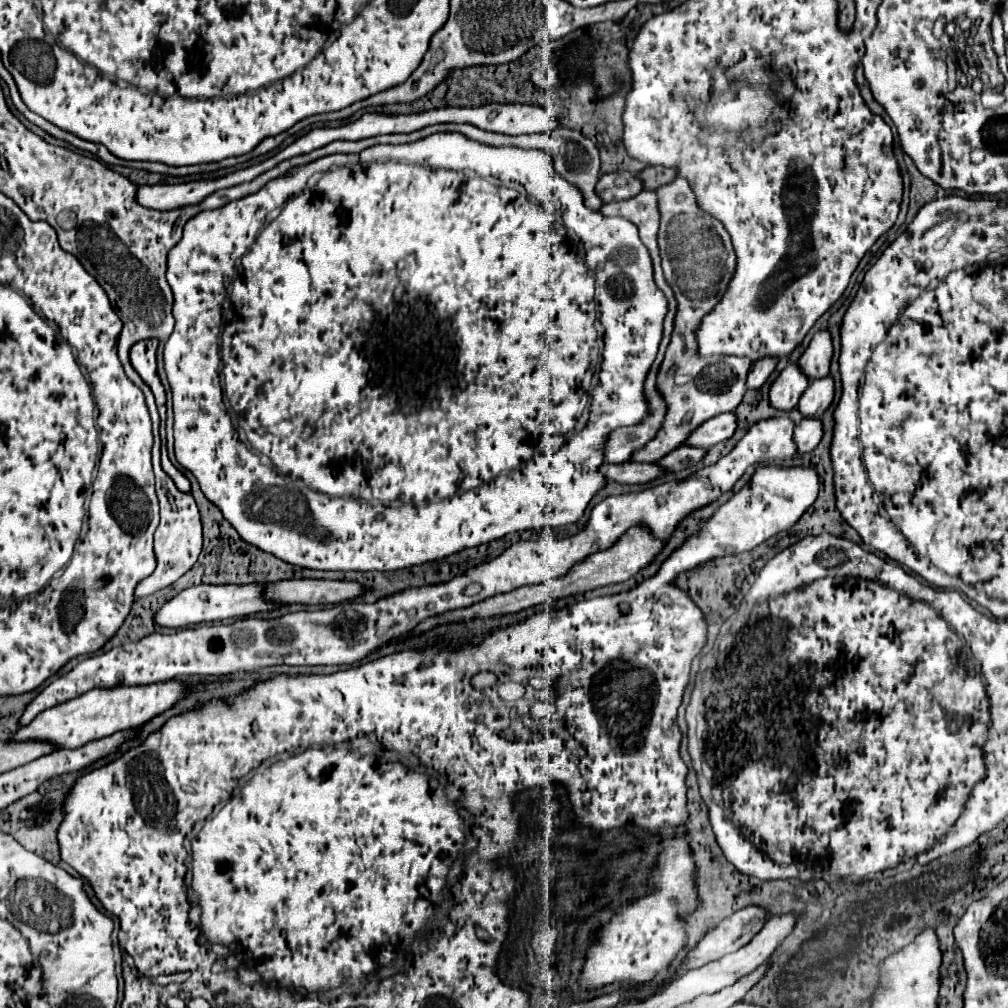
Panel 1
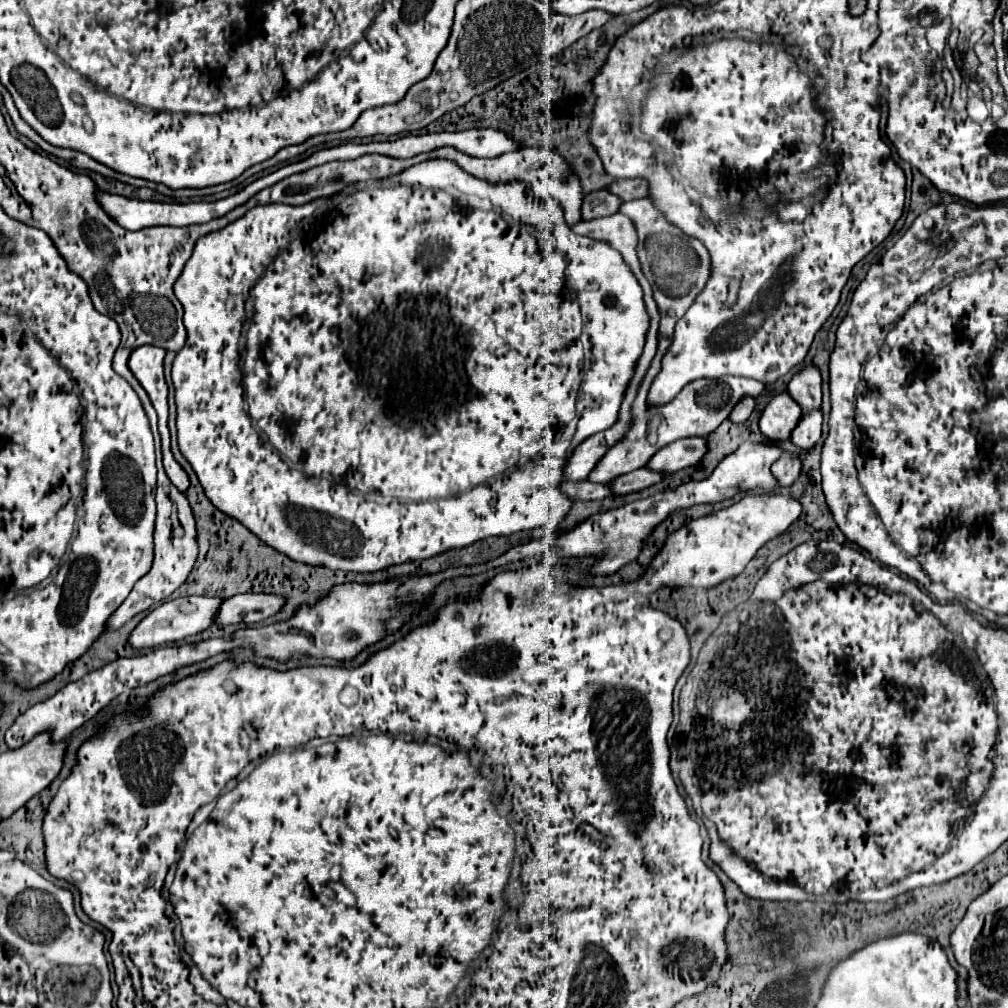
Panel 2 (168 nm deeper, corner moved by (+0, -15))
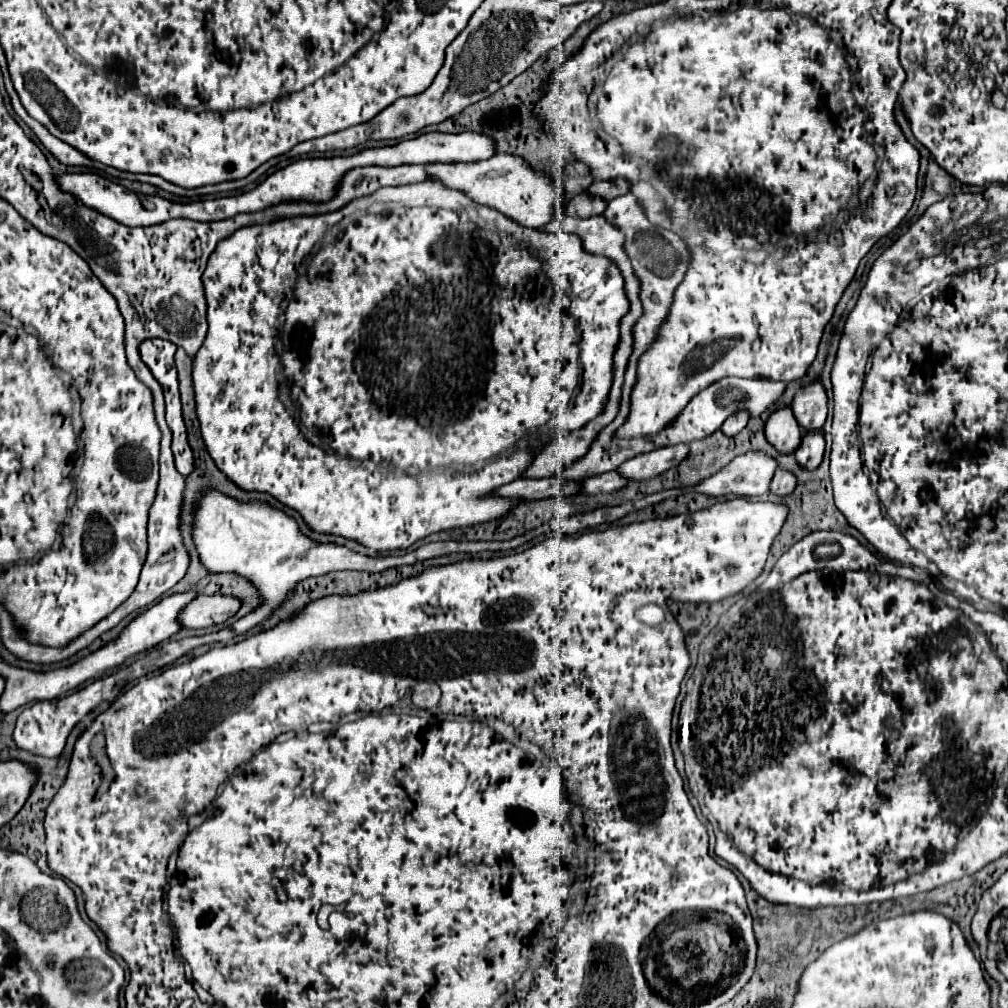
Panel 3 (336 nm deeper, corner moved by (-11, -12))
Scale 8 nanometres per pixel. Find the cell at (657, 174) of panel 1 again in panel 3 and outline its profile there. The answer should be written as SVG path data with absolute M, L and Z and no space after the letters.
M615 178L615 180L597 180L597 184L593 184L589 188L589 192L595 192L595 194L601 194L605 196L605 200L613 200L617 196L623 196L631 190L631 184L629 180L625 178Z

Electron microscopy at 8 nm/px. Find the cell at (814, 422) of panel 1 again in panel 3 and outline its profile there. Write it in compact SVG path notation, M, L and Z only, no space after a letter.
M779 468L775 472L775 482L771 484L771 492L777 496L789 496L797 486L797 478L791 470L787 468Z

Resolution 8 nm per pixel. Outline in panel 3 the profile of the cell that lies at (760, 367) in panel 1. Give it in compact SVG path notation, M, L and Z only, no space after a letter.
M735 412L735 414L729 416L729 420L723 424L721 430L723 430L727 436L735 436L735 434L739 434L739 432L747 426L749 418L751 418L749 412Z

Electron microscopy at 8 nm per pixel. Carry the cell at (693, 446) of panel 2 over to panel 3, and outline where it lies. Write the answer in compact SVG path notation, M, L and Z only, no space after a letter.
M677 444L677 446L663 446L657 448L655 452L639 454L631 462L623 464L617 472L631 478L631 480L647 480L655 478L661 472L667 472L669 468L675 468L689 456L689 446L687 444Z

